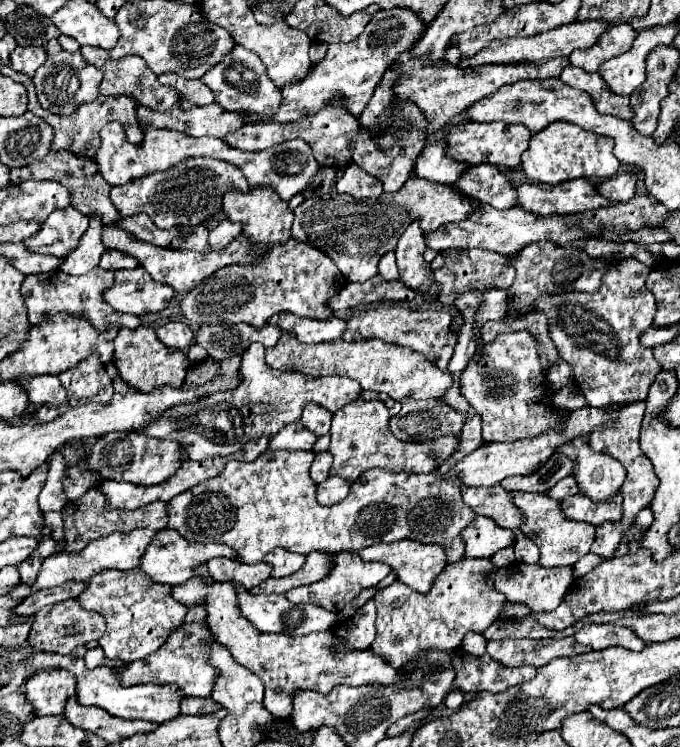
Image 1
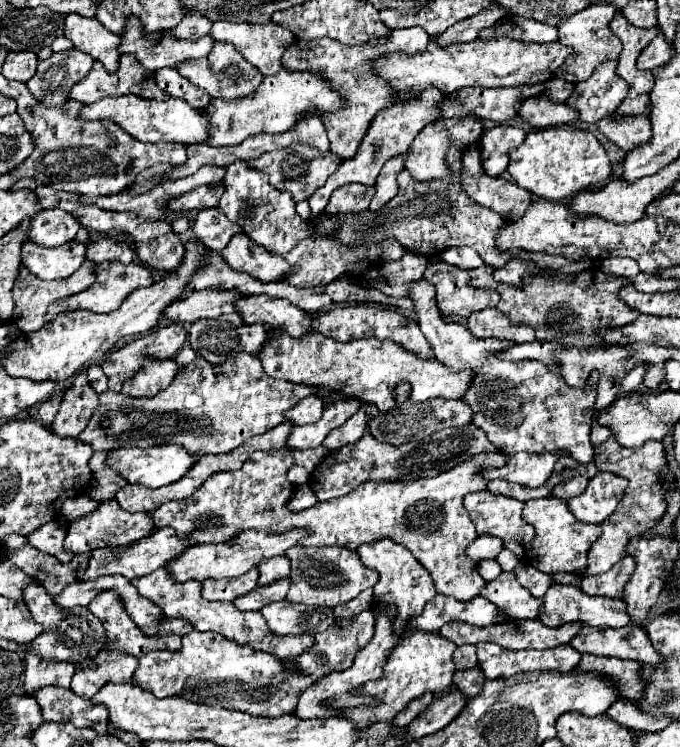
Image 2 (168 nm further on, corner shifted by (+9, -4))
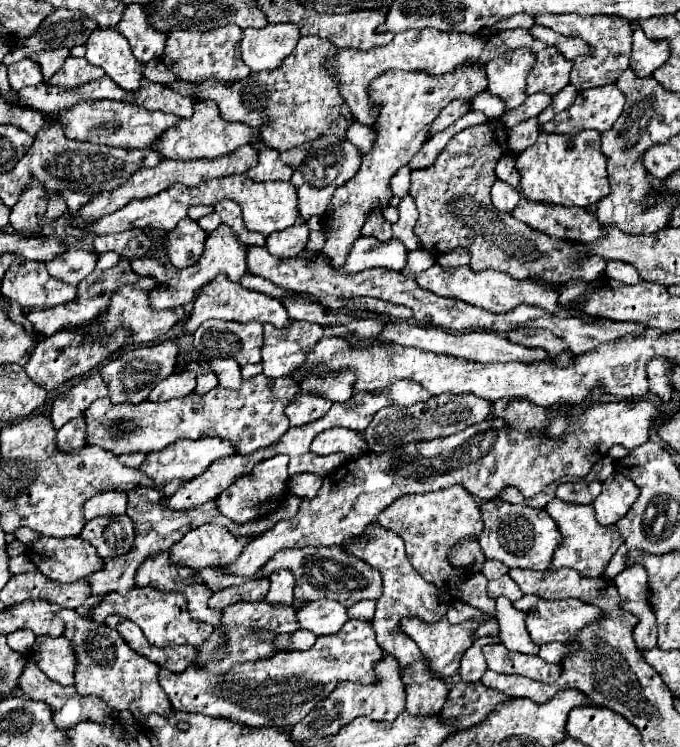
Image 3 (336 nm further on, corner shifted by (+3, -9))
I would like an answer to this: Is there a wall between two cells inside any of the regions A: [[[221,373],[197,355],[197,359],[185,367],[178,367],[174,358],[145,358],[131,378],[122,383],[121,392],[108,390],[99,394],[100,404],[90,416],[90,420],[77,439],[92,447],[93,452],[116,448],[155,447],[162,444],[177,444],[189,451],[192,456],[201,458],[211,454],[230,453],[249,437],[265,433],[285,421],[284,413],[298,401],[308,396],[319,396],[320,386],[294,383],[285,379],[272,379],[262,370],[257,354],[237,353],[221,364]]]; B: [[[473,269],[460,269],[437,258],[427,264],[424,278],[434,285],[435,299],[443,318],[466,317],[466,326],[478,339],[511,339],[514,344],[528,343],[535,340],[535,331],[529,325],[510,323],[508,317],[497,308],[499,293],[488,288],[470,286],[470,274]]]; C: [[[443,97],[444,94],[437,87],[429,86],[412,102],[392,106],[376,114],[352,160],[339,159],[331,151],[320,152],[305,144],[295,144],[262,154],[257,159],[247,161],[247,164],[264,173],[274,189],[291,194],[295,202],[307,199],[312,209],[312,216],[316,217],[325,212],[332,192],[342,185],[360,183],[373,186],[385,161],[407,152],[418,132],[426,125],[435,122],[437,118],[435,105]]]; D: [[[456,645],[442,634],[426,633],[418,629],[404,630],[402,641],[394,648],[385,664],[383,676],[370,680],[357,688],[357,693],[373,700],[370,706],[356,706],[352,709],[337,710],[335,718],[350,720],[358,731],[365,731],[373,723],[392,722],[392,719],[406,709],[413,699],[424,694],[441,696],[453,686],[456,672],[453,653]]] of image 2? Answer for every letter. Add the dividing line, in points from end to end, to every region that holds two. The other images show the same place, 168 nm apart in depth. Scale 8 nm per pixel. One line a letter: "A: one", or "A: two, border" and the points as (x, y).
A: two, border (179, 368), (170, 384), (154, 396), (130, 396), (123, 394), (121, 391)
B: two, border (496, 308), (489, 307), (475, 310), (466, 317)
C: two, border (342, 160), (325, 182), (307, 199)
D: one

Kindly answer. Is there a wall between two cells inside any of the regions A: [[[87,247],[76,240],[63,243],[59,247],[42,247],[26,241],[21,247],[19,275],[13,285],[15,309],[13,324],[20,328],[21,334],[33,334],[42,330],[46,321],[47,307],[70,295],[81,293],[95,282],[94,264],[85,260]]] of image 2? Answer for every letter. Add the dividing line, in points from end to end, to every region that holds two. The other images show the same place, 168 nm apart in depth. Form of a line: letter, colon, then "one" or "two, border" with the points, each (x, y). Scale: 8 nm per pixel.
A: two, border (85, 261), (74, 272), (58, 279), (42, 279), (25, 267), (21, 268)

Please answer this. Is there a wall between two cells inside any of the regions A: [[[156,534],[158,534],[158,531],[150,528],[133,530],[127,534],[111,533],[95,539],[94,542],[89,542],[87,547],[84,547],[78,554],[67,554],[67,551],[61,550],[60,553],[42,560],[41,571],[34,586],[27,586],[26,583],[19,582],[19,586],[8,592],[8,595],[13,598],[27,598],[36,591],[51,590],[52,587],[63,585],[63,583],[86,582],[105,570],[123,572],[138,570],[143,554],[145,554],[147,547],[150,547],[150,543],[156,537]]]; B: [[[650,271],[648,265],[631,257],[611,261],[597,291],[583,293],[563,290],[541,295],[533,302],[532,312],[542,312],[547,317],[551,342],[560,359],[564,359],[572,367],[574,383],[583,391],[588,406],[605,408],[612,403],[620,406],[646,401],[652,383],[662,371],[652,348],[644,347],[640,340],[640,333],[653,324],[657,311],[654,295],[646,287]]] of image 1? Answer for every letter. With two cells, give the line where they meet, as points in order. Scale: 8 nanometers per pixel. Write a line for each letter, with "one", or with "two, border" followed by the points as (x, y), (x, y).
A: one
B: one

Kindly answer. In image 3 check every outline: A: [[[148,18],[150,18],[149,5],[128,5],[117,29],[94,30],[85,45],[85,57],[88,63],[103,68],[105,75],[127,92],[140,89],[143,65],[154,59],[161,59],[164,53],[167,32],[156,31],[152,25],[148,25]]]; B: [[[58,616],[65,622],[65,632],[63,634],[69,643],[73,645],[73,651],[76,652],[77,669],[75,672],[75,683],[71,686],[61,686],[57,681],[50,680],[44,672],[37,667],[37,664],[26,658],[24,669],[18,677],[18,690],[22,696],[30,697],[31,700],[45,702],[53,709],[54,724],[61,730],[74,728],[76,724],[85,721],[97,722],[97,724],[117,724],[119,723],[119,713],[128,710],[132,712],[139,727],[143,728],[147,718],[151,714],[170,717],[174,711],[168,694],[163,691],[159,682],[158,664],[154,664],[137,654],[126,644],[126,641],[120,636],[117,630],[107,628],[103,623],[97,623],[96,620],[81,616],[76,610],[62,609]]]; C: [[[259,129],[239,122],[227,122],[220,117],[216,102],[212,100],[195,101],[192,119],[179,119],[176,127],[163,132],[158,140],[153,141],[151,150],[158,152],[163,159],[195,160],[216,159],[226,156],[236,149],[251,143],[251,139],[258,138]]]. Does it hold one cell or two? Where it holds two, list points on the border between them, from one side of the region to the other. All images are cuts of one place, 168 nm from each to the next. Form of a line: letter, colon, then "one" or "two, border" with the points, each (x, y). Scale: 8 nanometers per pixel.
A: two, border (117, 29), (128, 42), (134, 57), (142, 65)
B: two, border (73, 685), (79, 694), (96, 695), (119, 712)
C: one

